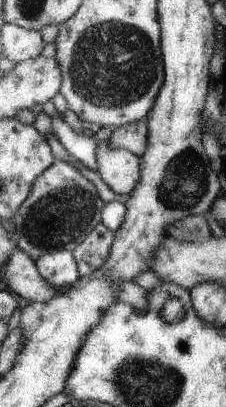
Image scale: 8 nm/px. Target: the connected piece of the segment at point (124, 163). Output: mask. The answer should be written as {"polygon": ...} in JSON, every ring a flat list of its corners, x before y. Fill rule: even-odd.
{"polygon":[[108,141,95,146,97,173,113,193,129,193,140,178,139,156,121,149,111,149]]}

